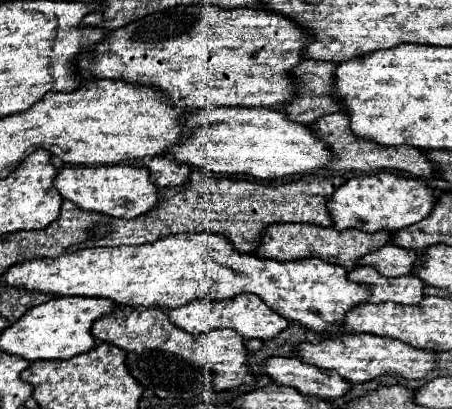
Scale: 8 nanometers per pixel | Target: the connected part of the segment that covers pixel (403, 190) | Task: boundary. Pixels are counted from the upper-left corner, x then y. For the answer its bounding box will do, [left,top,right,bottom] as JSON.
[328,171,436,233]

